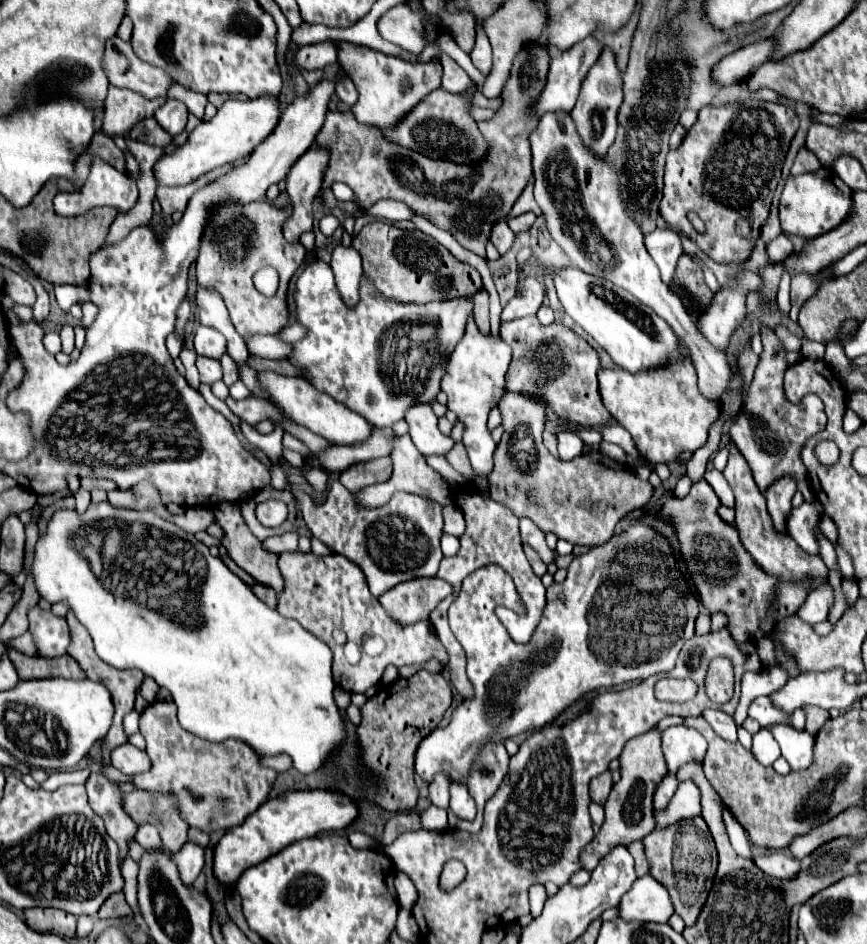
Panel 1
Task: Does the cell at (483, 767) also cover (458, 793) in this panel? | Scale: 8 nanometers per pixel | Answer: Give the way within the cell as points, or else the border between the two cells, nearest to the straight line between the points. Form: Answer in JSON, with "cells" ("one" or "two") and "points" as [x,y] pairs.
{"cells":"two","points":[[465,783],[468,792],[470,793],[470,796],[472,796],[477,806],[477,816],[471,821]]}

